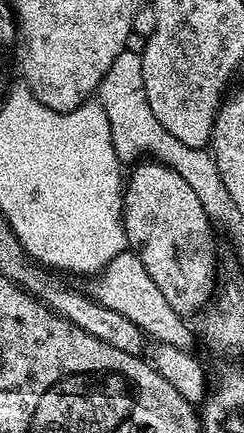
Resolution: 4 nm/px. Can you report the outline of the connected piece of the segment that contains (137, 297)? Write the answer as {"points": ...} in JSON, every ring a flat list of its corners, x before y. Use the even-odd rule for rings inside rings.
{"points":[[132,250,111,258,109,265,96,273,88,284,88,295,95,303,107,306,107,310,116,310,123,314,123,318,131,318,131,322,135,322,135,326,139,326,146,337,152,338,156,343,175,346,184,352,194,347,193,332,185,325,186,317,178,313,171,302,167,302,167,298,163,298,159,286,155,286,151,274,147,274,143,262,139,262]]}

